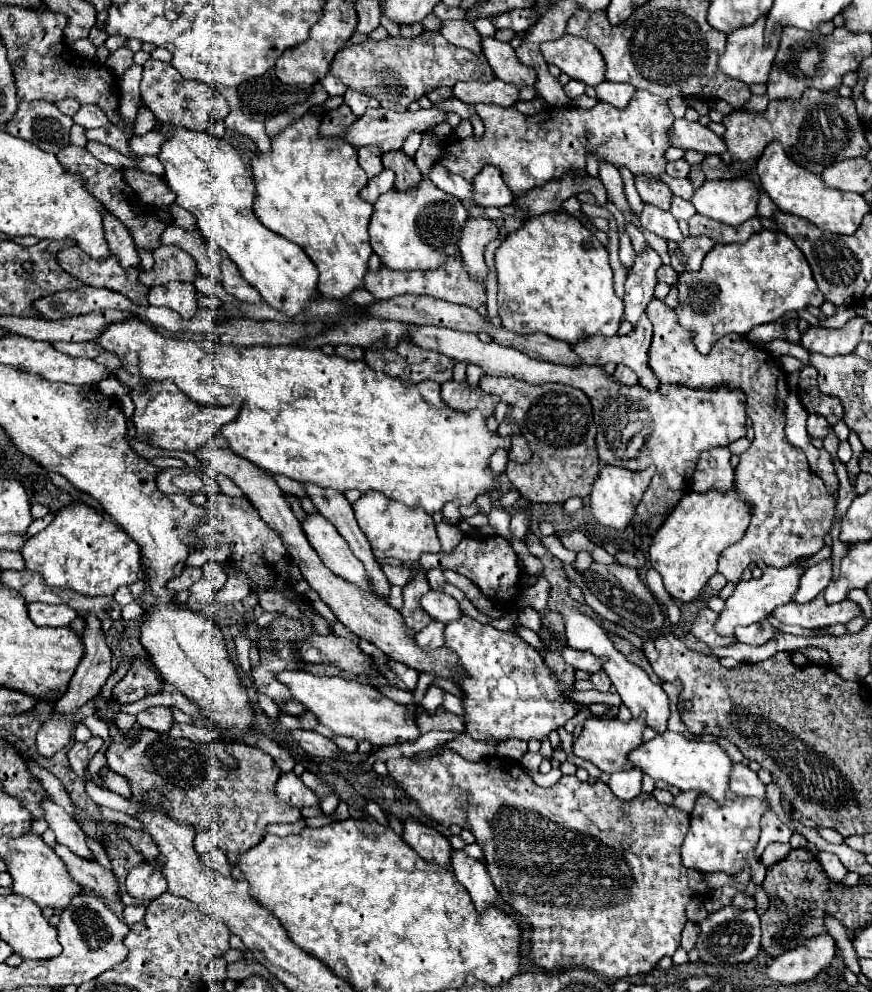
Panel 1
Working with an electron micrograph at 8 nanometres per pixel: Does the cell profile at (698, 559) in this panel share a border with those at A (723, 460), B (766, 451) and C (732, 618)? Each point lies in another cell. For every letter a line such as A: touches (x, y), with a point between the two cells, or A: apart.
A: touches (710, 489)
B: touches (744, 531)
C: apart

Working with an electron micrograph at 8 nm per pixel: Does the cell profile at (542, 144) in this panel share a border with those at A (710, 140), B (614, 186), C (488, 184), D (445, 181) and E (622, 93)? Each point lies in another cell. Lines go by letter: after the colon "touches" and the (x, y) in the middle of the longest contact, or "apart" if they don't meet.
A: touches (669, 132)
B: touches (610, 164)
C: touches (501, 175)
D: touches (453, 172)
E: touches (617, 106)

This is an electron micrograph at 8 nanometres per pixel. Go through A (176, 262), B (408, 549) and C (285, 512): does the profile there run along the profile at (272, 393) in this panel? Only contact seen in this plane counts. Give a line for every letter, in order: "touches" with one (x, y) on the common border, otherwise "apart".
A: apart
B: touches (399, 501)
C: touches (249, 461)

